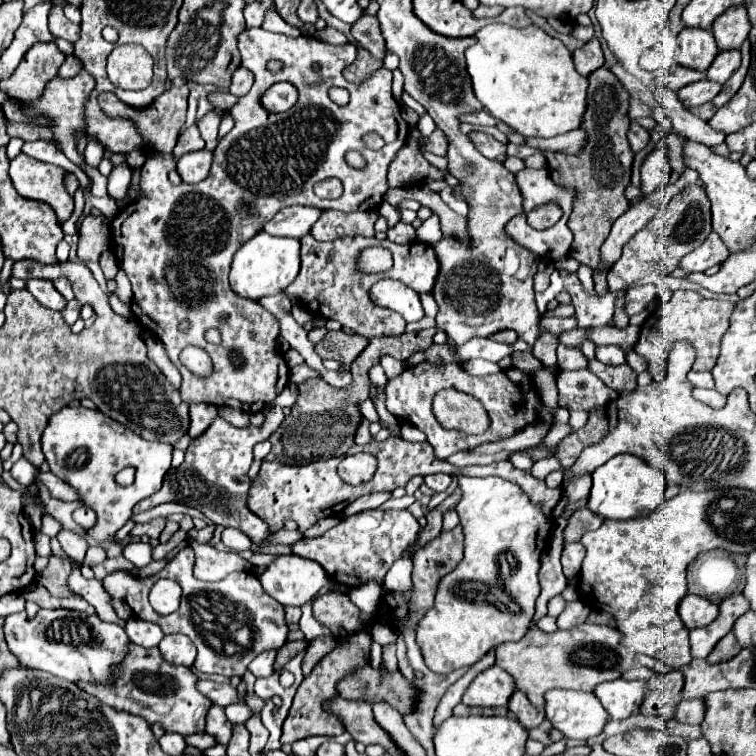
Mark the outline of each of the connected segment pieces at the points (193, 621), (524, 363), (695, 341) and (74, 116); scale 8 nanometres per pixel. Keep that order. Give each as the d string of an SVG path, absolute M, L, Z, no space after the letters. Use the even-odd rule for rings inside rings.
M183 549L161 573L139 581L133 579L133 575L125 571L109 573L103 579L103 589L117 599L123 599L135 613L135 617L143 621L157 623L165 635L169 633L183 633L187 635L193 645L197 647L197 659L193 663L195 671L203 673L219 673L225 677L243 677L247 671L247 665L265 649L279 649L287 641L287 623L285 623L285 611L283 605L265 595L259 579L251 571L239 571L231 573L219 583L207 583L199 581L193 575L193 549ZM157 579L173 579L181 585L183 597L181 607L161 617L153 611L149 605L149 591Z
M515 353L511 359L513 359L513 365L517 365L519 369L525 369L527 373L535 373L537 369L541 369L541 363L531 353Z
M675 291L671 301L661 305L657 311L653 311L647 321L641 327L639 341L635 345L635 351L643 355L649 363L647 371L655 381L661 381L661 369L667 363L653 363L653 359L665 357L675 341L685 341L695 349L695 371L711 371L717 363L719 357L719 347L721 347L721 337L729 329L729 317L733 313L733 303L731 301L715 301L715 299L705 299L703 295L695 291Z
M85 69L73 77L73 79L53 79L53 83L49 83L49 87L45 89L45 99L41 99L41 103L25 103L25 107L29 109L29 113L45 113L49 115L51 119L55 119L55 127L53 127L53 133L55 137L59 139L65 155L77 165L77 167L83 168L86 173L93 180L92 194L95 197L104 197L107 192L107 177L103 176L98 169L90 167L85 163L85 157L77 151L77 131L81 131L83 135L87 135L85 131L85 103L87 103L87 97L91 95L95 87L95 79L91 73L87 73Z

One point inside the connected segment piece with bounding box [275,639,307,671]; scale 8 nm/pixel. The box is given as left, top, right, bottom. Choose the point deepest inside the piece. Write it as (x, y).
(291, 648)

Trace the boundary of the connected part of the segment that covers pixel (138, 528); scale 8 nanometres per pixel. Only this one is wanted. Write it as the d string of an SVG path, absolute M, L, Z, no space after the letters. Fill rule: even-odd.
M153 519L153 521L145 523L145 525L135 525L131 529L131 535L147 535L151 539L157 539L159 533L163 531L163 527L165 527L165 519Z

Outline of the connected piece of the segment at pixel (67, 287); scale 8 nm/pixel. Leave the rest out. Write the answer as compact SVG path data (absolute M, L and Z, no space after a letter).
M59 277L59 279L55 279L53 281L53 285L55 285L55 289L67 299L67 301L71 301L75 295L73 295L73 291L71 291L71 283L69 283L69 279L65 279L65 277Z

